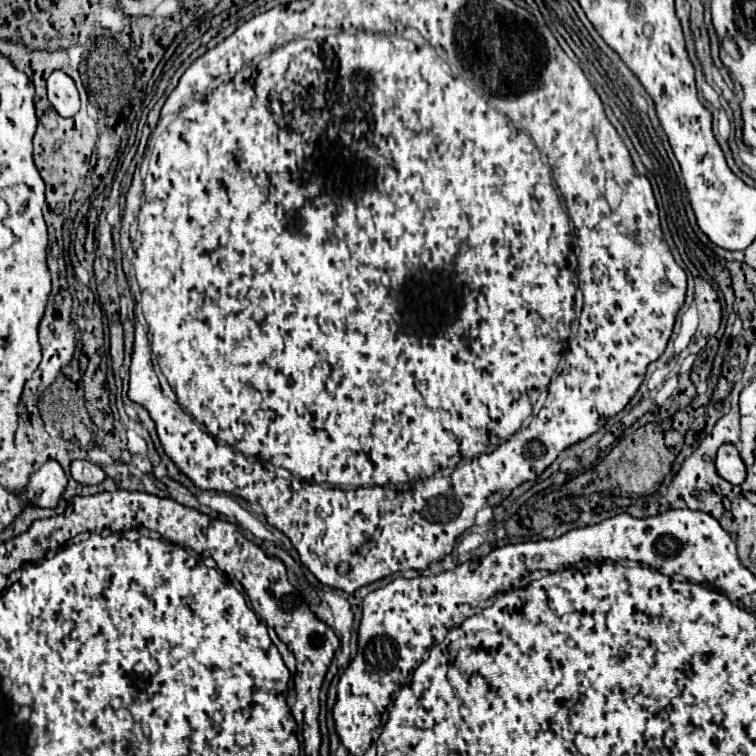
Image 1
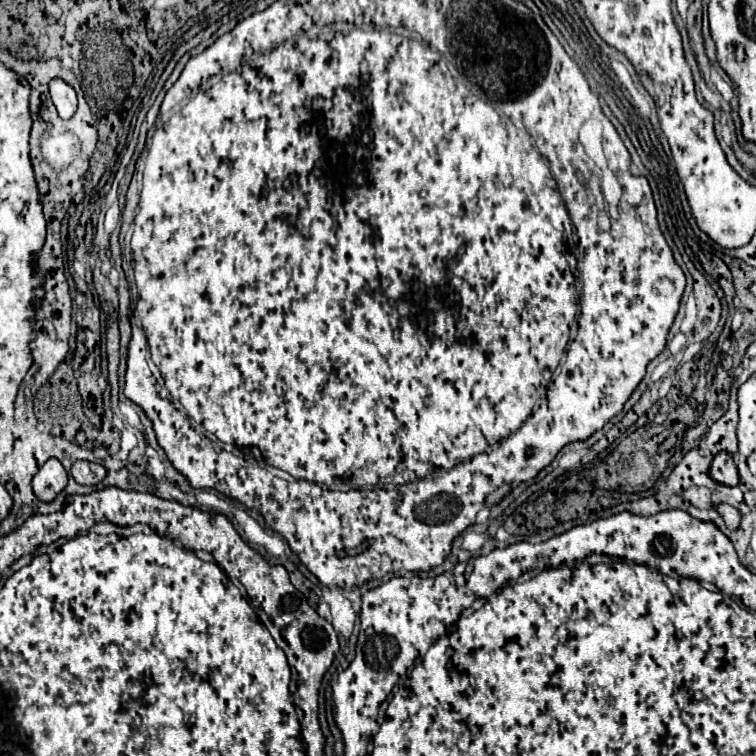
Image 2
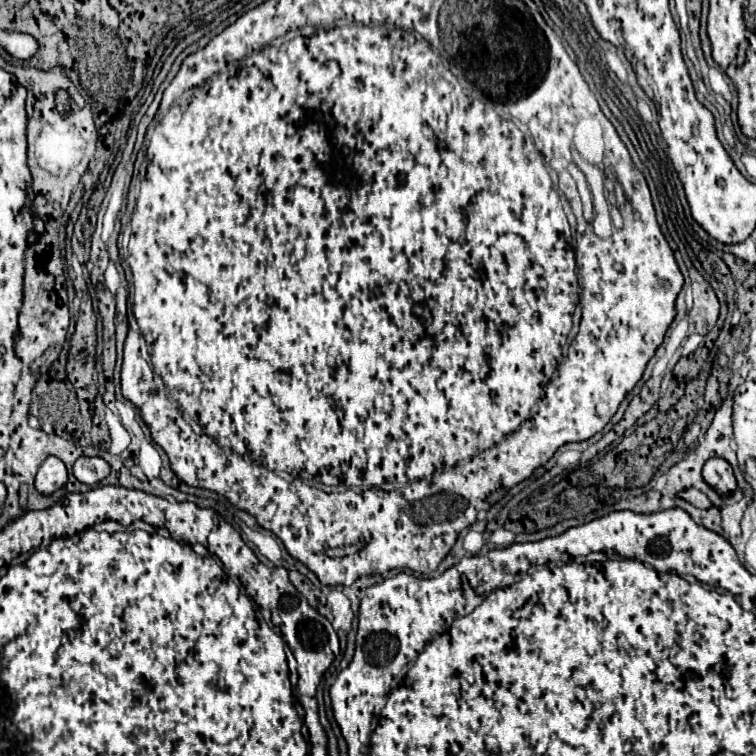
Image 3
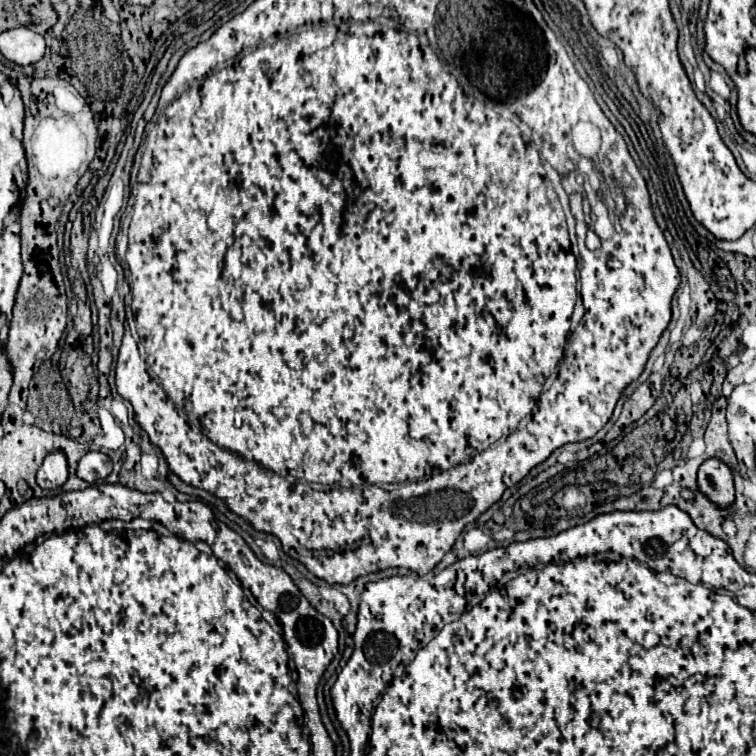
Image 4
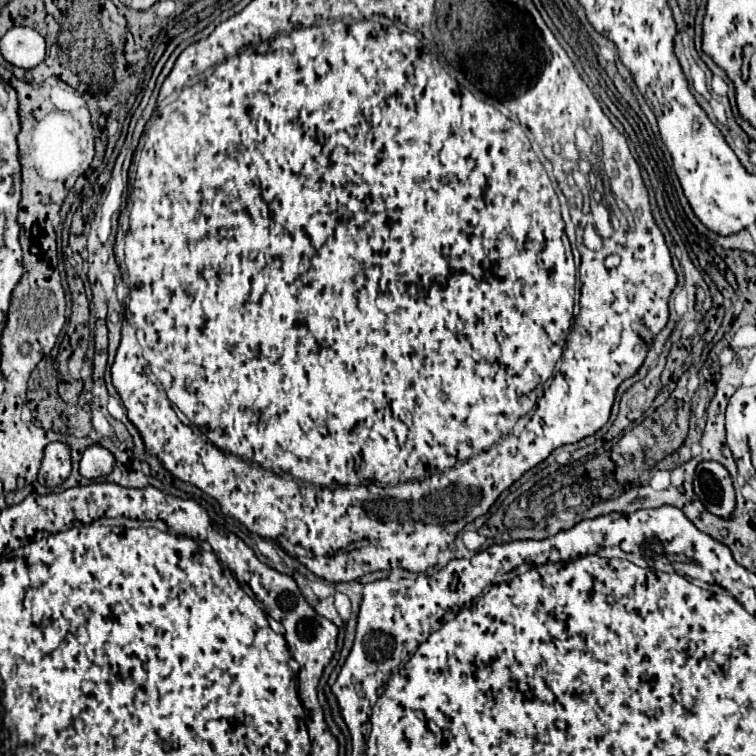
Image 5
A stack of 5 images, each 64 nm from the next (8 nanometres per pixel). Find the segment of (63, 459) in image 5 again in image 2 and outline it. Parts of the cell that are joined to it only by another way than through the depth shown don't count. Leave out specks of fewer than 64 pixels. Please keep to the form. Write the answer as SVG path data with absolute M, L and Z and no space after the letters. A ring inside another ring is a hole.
M50 458L34 476L32 490L38 496L38 500L52 502L66 488L66 482L68 482L68 474L64 466L56 458Z

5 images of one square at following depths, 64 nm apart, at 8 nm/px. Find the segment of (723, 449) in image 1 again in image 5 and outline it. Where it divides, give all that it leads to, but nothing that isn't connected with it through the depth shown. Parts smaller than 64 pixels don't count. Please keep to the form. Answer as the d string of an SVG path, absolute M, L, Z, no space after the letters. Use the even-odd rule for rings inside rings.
M706 460L698 464L694 476L694 492L712 514L730 518L736 506L734 488L728 470L720 462Z

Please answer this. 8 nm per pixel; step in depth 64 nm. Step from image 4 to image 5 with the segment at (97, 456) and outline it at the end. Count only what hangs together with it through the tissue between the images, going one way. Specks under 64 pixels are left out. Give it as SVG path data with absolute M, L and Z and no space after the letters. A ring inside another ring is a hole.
M98 444L90 446L80 460L80 474L88 480L100 480L106 474L110 474L112 468L114 468L114 456Z

